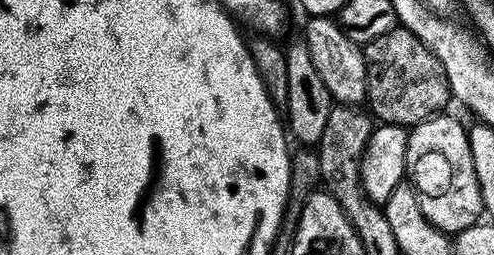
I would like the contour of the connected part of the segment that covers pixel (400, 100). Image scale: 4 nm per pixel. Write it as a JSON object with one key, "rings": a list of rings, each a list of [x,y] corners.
{"rings":[[[398,25],[383,37],[364,44],[363,52],[368,64],[368,110],[374,116],[381,115],[382,124],[411,129],[416,123],[422,123],[429,116],[448,108],[445,106],[451,103],[451,96],[447,73],[439,57],[427,49],[415,33]]]}

